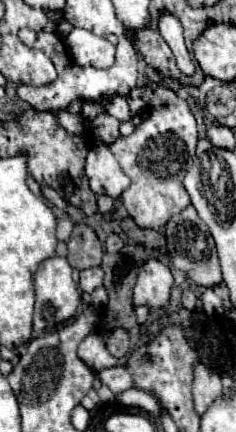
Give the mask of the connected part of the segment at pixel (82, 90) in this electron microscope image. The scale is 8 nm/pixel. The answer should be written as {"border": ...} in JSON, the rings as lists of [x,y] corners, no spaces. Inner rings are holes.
{"border":[[[22,28],[20,30],[22,42],[26,46],[38,48],[44,54],[48,54],[50,60],[52,60],[52,64],[56,66],[58,76],[48,86],[16,86],[18,98],[24,100],[24,102],[28,102],[34,110],[58,112],[58,110],[68,108],[68,104],[74,98],[98,102],[102,98],[102,94],[122,94],[122,96],[128,96],[128,92],[138,84],[138,60],[136,60],[136,50],[132,46],[130,36],[132,36],[132,32],[126,30],[126,34],[122,34],[118,38],[118,44],[116,44],[116,62],[110,68],[100,70],[100,72],[90,72],[90,68],[82,68],[82,66],[74,64],[74,60],[68,56],[68,52],[66,52],[66,48],[62,44],[62,38],[58,38],[54,32],[44,32],[44,30],[42,32],[34,32],[34,30]]]}

